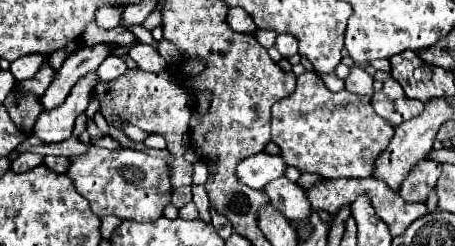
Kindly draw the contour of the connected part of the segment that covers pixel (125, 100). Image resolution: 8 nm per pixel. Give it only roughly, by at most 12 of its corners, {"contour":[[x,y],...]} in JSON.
{"contour":[[167,71],[97,83],[99,111],[187,153],[191,101]]}

